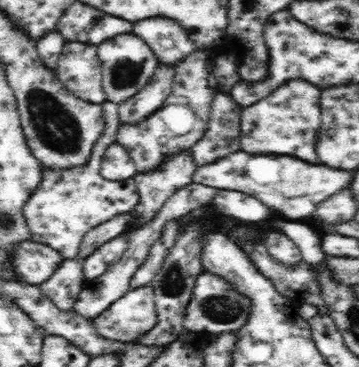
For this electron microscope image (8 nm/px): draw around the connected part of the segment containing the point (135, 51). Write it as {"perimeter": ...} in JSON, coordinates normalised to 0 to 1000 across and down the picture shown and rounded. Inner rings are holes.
{"perimeter":[[[340,93],[318,98],[318,109],[295,109],[273,120],[273,158],[279,158],[284,199],[284,245],[301,275],[334,283],[365,262],[384,256],[429,202],[443,177],[437,153],[423,134],[384,98],[373,93]]]}

